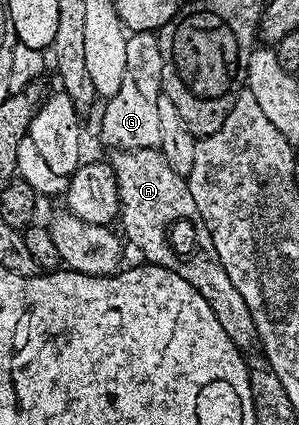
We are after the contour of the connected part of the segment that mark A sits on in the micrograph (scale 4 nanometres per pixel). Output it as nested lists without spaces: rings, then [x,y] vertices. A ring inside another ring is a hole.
[[[159,149],[150,150],[121,150],[113,153],[110,158],[110,165],[116,171],[116,183],[118,184],[118,192],[120,193],[120,213],[118,215],[119,225],[124,225],[123,237],[129,242],[132,241],[142,253],[145,254],[147,261],[154,266],[161,266],[170,272],[174,272],[178,276],[182,276],[182,280],[186,280],[195,288],[202,296],[202,300],[206,300],[206,304],[210,304],[210,308],[214,312],[214,316],[218,316],[218,324],[222,324],[222,332],[226,332],[226,336],[230,336],[230,340],[234,345],[241,348],[247,348],[251,342],[257,341],[256,329],[254,328],[254,320],[250,316],[250,312],[246,308],[246,300],[242,300],[242,292],[238,292],[238,288],[234,288],[234,283],[230,281],[230,276],[226,276],[226,268],[222,268],[222,260],[218,260],[218,252],[214,248],[214,240],[210,240],[210,232],[206,228],[206,224],[202,220],[202,216],[198,212],[198,204],[194,204],[194,196],[190,196],[190,188],[188,187],[188,179],[185,175],[174,172],[174,168],[170,168],[170,164],[166,164],[166,156],[160,154]]]

